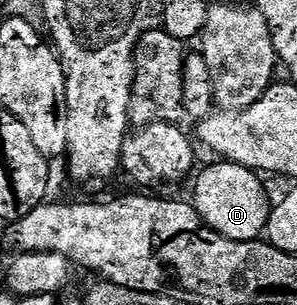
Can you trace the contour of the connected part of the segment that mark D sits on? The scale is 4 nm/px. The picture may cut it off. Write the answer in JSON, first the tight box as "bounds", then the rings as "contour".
{"bounds":[190,160,272,242],"contour":[[[223,160],[213,163],[195,175],[197,178],[194,182],[194,194],[190,196],[192,205],[200,219],[212,231],[226,239],[239,242],[257,241],[266,231],[272,209],[272,202],[259,179],[261,177],[244,165]]]}

